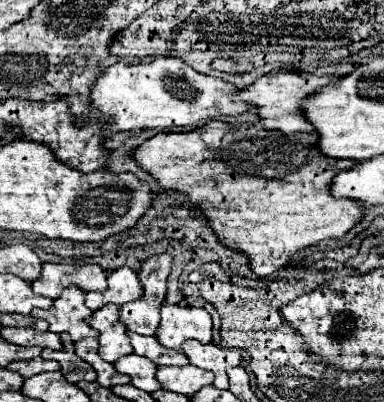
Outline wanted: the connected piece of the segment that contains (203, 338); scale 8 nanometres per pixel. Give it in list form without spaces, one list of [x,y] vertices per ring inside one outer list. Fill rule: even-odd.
[[[161,306],[161,322],[155,332],[157,340],[167,346],[179,350],[185,340],[199,340],[201,344],[211,342],[211,316],[205,308],[193,306]]]

